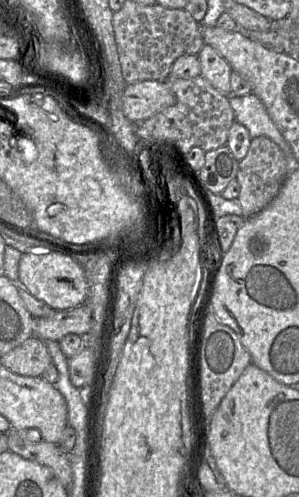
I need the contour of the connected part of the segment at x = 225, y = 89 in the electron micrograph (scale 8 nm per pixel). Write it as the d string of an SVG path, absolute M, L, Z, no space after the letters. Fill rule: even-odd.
M204 44L198 53L201 76L224 96L231 96L230 74L232 68L228 62L210 45Z

